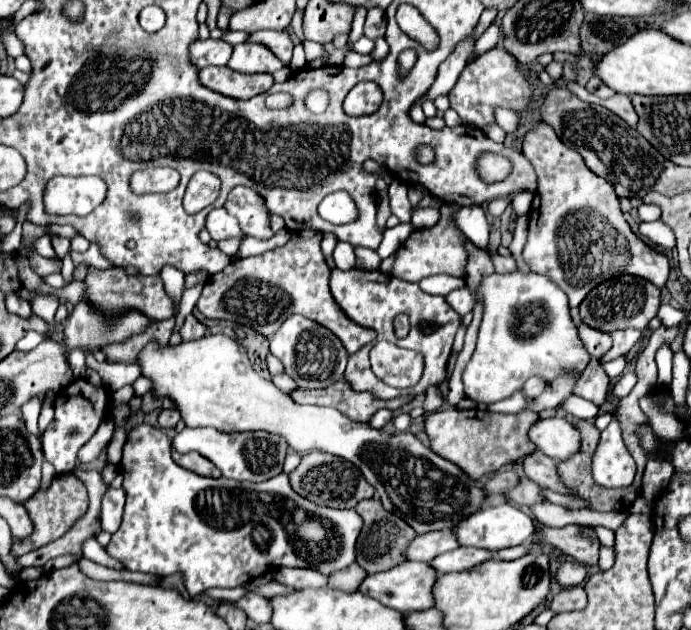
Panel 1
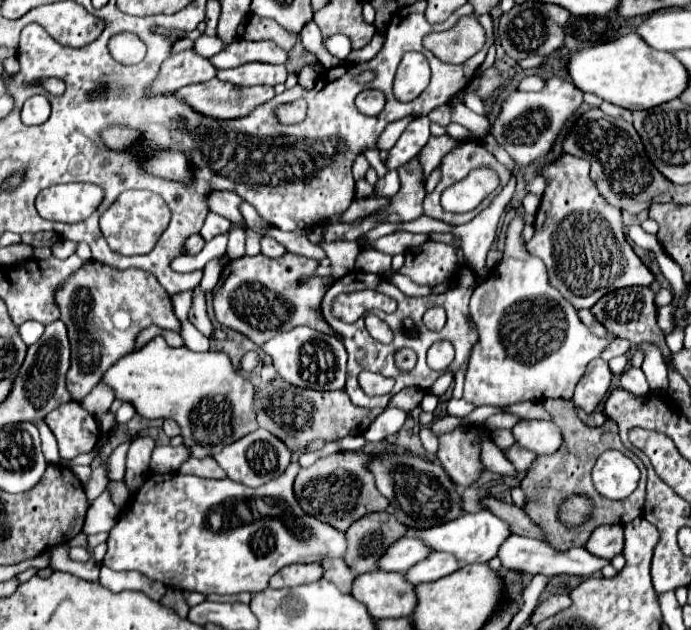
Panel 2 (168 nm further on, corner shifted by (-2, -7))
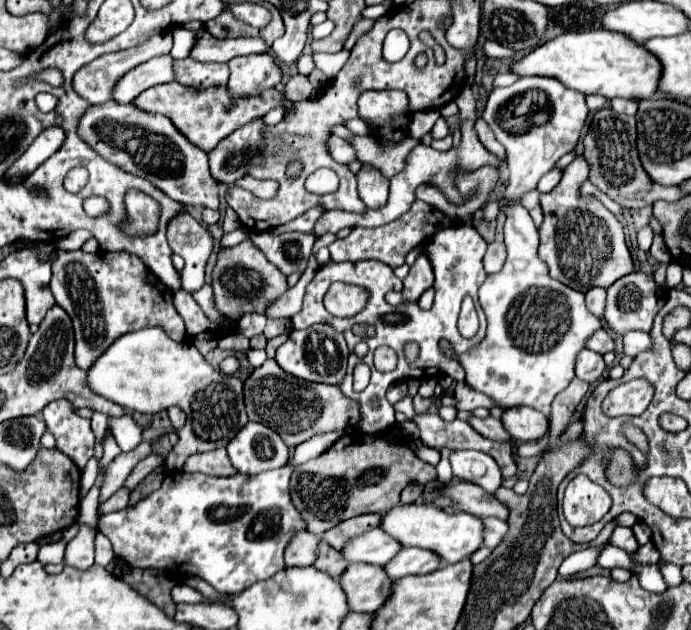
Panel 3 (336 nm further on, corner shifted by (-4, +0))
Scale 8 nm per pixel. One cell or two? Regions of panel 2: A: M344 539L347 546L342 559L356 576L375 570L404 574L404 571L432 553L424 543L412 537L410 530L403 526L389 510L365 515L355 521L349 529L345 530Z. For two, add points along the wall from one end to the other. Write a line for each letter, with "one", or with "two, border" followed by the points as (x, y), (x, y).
A: two, border (409, 533), (397, 538), (379, 556), (375, 564), (378, 569)

